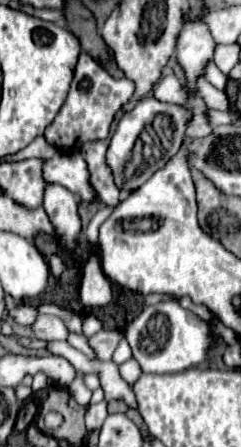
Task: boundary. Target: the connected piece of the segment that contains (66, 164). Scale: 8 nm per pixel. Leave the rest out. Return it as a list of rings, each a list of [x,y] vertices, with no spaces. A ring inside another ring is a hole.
[[[57,151],[43,167],[43,177],[47,183],[57,183],[69,189],[85,203],[97,201],[97,191],[89,181],[89,169],[81,153]]]

